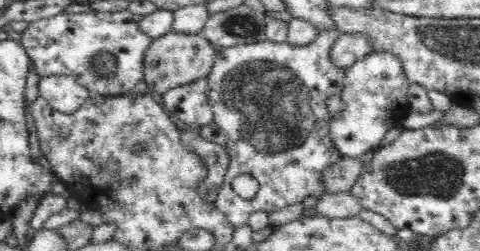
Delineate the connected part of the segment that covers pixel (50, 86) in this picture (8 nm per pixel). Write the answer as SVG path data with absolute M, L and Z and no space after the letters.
M65 74L42 75L38 87L39 96L46 99L52 108L66 114L77 111L91 95L87 87Z

